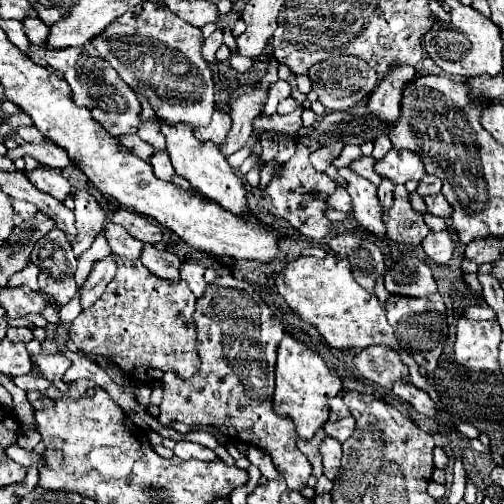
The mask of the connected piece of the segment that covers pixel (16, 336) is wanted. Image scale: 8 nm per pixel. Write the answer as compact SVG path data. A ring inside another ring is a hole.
M21 326L21 328L9 328L7 330L7 338L9 340L17 340L17 342L29 342L29 340L33 340L33 332L31 332L31 328L27 328L27 326Z

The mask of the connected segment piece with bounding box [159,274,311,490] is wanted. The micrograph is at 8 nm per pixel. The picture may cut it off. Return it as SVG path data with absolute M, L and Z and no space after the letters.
M217 276L215 282L207 284L205 294L197 298L197 310L195 310L195 322L197 322L197 350L201 356L201 368L193 378L177 378L177 374L167 372L163 376L163 402L159 420L161 424L167 424L171 420L183 422L187 426L195 424L207 424L217 428L221 434L229 436L231 442L257 446L265 454L271 456L275 468L285 474L287 486L291 490L299 490L305 486L305 480L311 476L311 464L295 446L295 430L293 422L289 418L281 418L273 410L273 386L275 386L275 348L283 338L283 324L275 316L275 312L263 302L259 292L245 280L237 280L233 276Z

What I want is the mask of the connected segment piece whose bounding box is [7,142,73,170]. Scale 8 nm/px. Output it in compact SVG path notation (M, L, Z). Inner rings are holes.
M53 142L43 144L43 146L39 146L39 144L21 144L7 152L7 156L13 161L19 156L25 156L25 154L33 156L39 164L49 166L49 168L59 168L61 170L61 168L67 168L67 166L73 164L69 160L69 154L65 154L65 150L61 146L55 146Z

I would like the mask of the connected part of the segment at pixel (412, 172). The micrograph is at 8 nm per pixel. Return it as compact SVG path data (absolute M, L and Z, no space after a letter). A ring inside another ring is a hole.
M391 148L381 160L375 162L375 172L381 178L389 178L393 184L405 184L409 180L421 180L425 176L423 162L409 150Z

